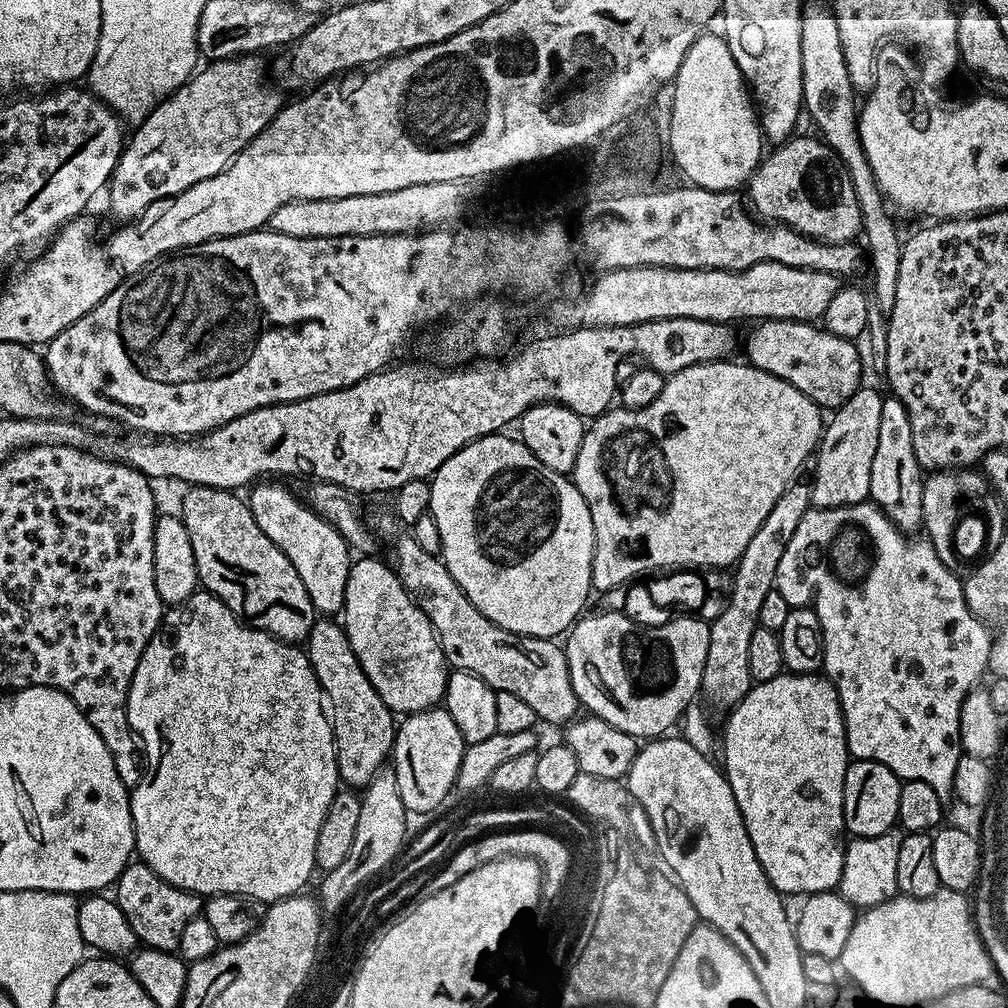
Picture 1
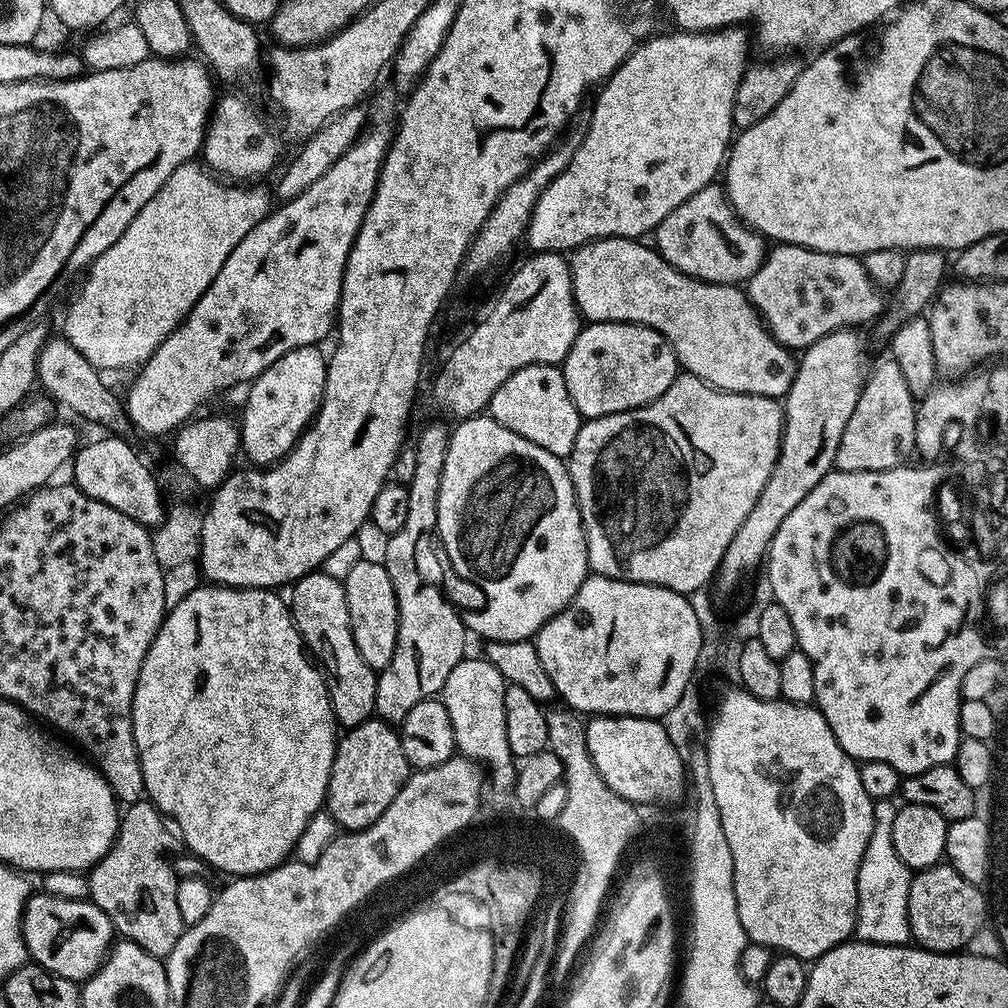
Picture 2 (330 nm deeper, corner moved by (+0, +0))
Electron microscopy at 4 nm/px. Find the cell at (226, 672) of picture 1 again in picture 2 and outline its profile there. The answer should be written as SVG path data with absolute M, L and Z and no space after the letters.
M199 586L191 590L185 591L184 596L170 611L165 615L164 620L160 623L158 634L154 638L154 642L150 646L150 650L146 654L146 658L142 662L142 670L138 674L138 682L134 690L134 702L132 703L132 725L134 726L134 742L138 746L138 754L140 755L140 765L142 766L142 778L144 779L144 790L147 799L151 800L152 805L163 812L165 817L178 829L178 836L184 839L184 844L191 855L197 856L199 860L203 860L209 869L220 872L229 872L227 875L232 878L241 876L258 876L276 868L279 864L285 863L295 853L296 844L302 838L302 830L306 830L306 826L310 822L310 818L314 818L316 813L325 807L328 799L328 783L330 782L330 770L334 762L334 754L336 753L336 741L338 739L338 725L336 716L332 712L330 706L330 698L328 697L328 687L324 684L324 677L321 669L310 659L309 653L306 651L304 641L300 639L300 631L297 630L296 624L292 621L292 614L289 605L275 591L267 588L226 588L223 586Z

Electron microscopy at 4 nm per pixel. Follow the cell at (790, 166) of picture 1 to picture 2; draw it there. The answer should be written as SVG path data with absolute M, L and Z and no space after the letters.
M713 182L698 190L654 229L654 247L674 270L711 284L743 285L762 266L765 237L749 228L732 209L728 194Z

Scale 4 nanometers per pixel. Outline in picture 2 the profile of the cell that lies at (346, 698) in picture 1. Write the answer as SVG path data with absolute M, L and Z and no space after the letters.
M317 570L297 580L291 585L290 592L292 621L300 631L300 639L304 641L305 649L322 669L337 725L347 730L373 719L376 711L374 694L378 672L377 669L366 666L366 658L362 658L362 654L358 654L358 646L354 646L350 610L346 610L346 590L343 583L323 570Z

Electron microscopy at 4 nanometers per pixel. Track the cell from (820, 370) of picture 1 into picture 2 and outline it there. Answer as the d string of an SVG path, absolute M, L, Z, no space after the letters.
M607 236L601 240L588 241L581 248L577 248L571 253L570 267L572 270L572 293L576 299L576 309L585 321L594 324L644 324L648 328L658 330L670 342L670 346L676 355L677 365L687 375L697 376L699 380L712 385L713 388L721 392L741 392L747 396L770 396L773 398L787 396L790 386L794 382L797 361L789 349L783 348L773 338L771 332L768 331L767 324L757 314L755 306L749 302L747 291L743 287L734 284L711 284L705 280L696 280L693 276L682 274L670 267L660 256L660 253L656 251L655 247L648 245L647 248L644 242L631 236Z

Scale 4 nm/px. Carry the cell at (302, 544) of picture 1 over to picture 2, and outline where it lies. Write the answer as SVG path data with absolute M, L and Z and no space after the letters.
M316 346L290 350L290 354L282 354L278 362L251 381L244 400L244 417L239 417L238 423L243 455L248 455L253 465L267 466L283 458L315 418L328 373L328 361L320 350Z

